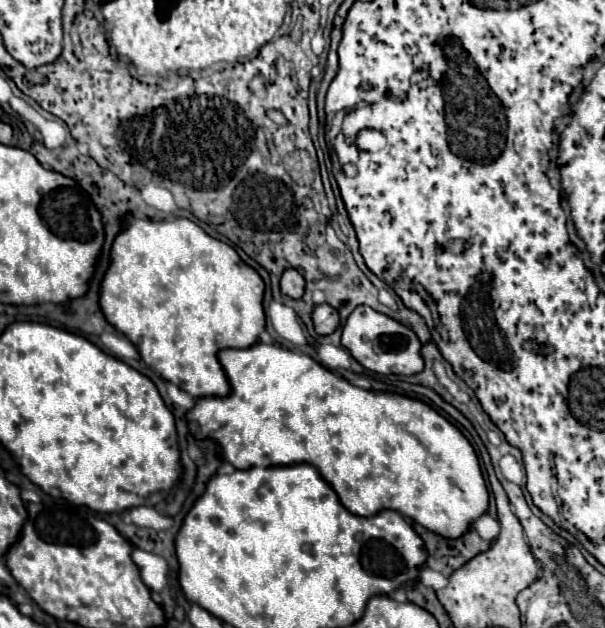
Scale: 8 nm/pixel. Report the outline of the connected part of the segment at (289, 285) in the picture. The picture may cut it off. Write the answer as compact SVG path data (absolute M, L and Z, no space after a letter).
M287 269L281 275L281 293L293 297L293 299L301 299L303 295L303 287L305 287L305 279L295 271L295 269Z

